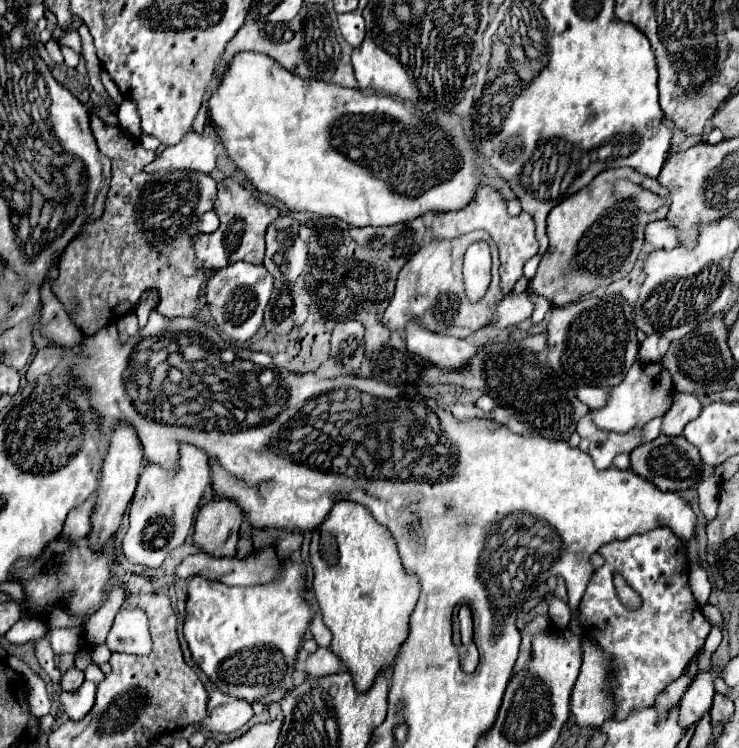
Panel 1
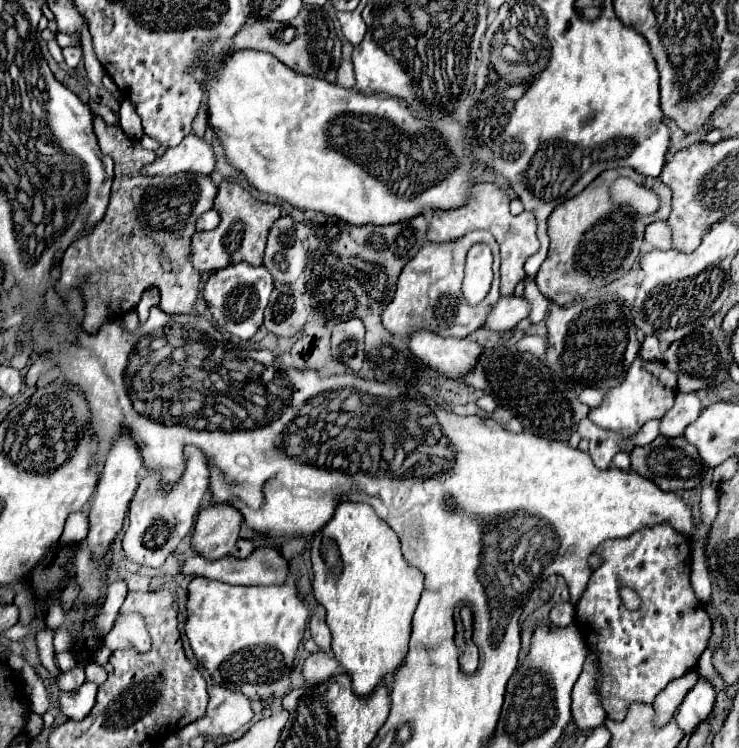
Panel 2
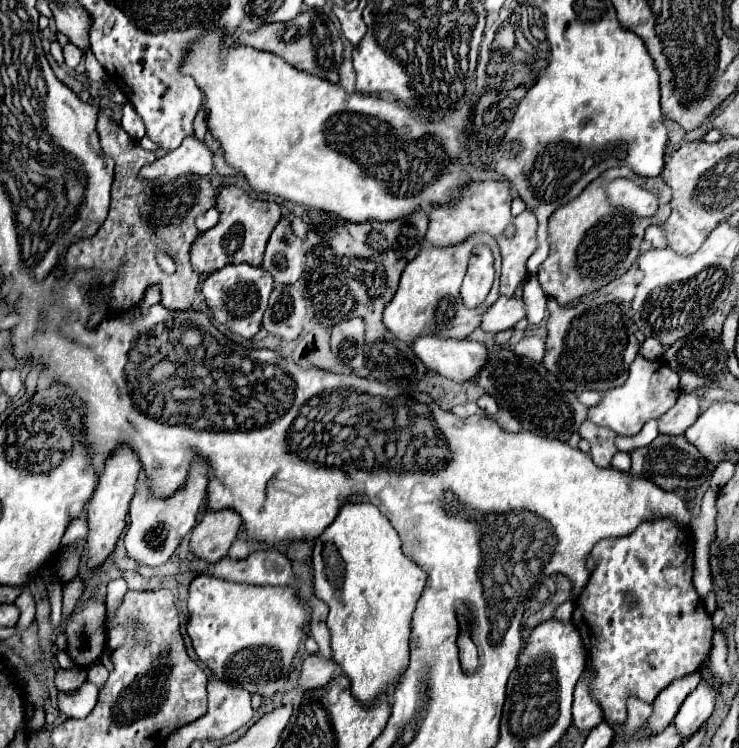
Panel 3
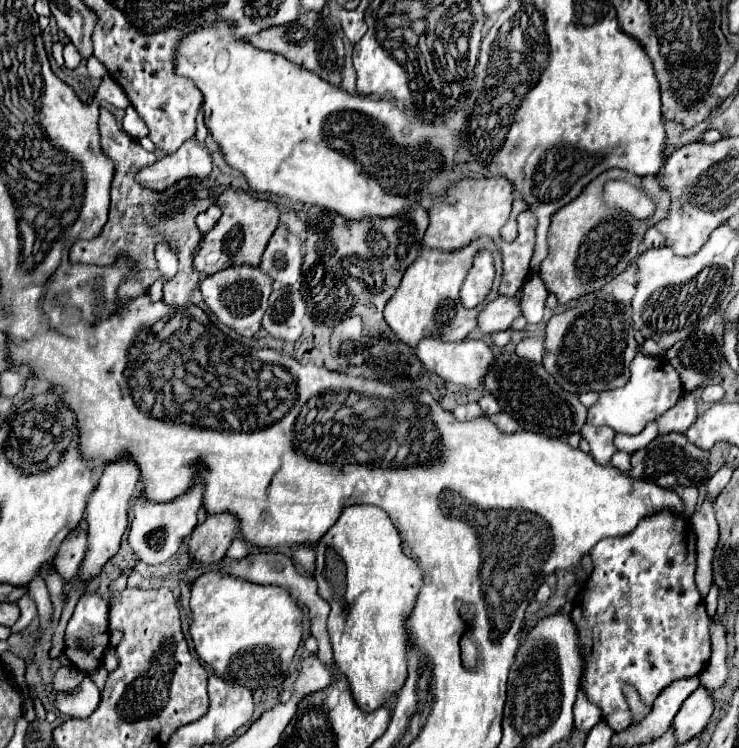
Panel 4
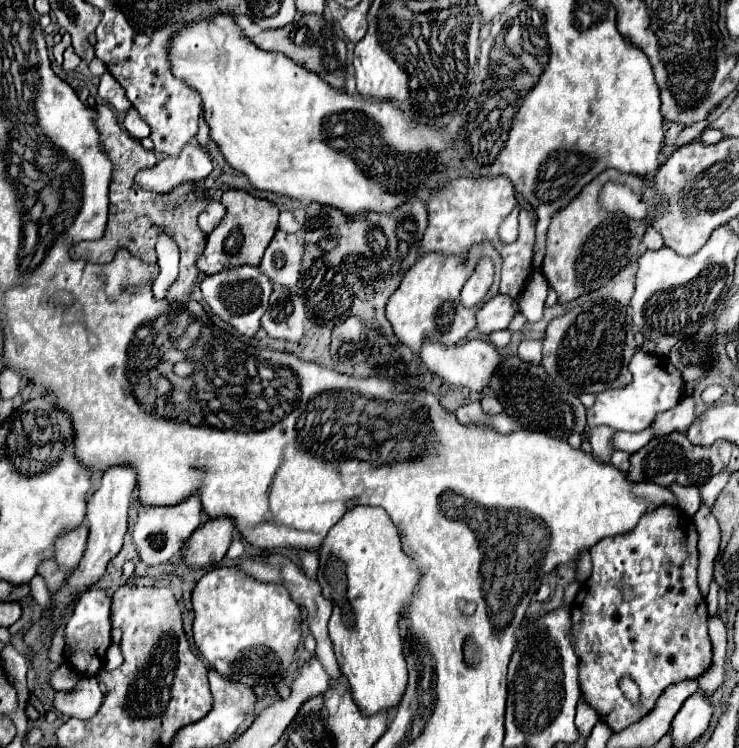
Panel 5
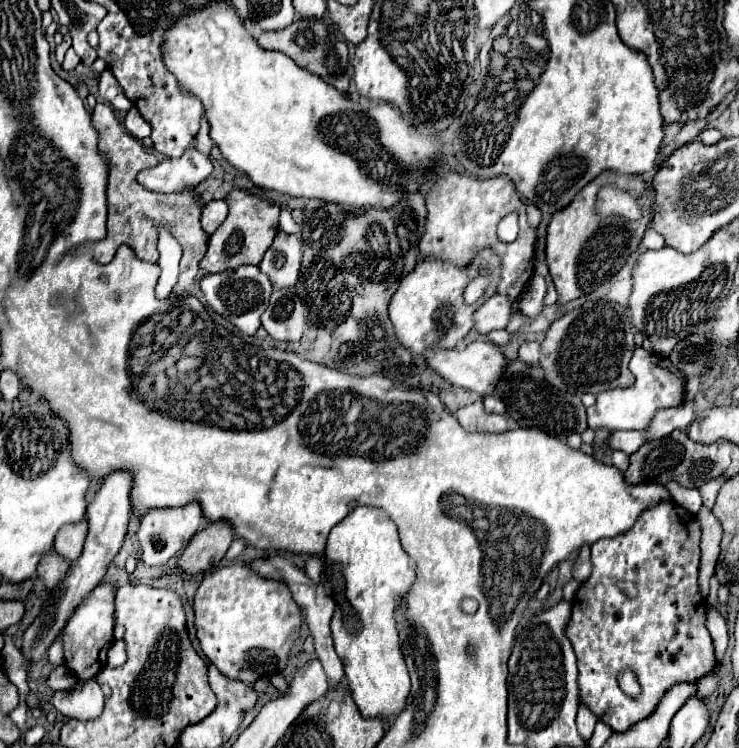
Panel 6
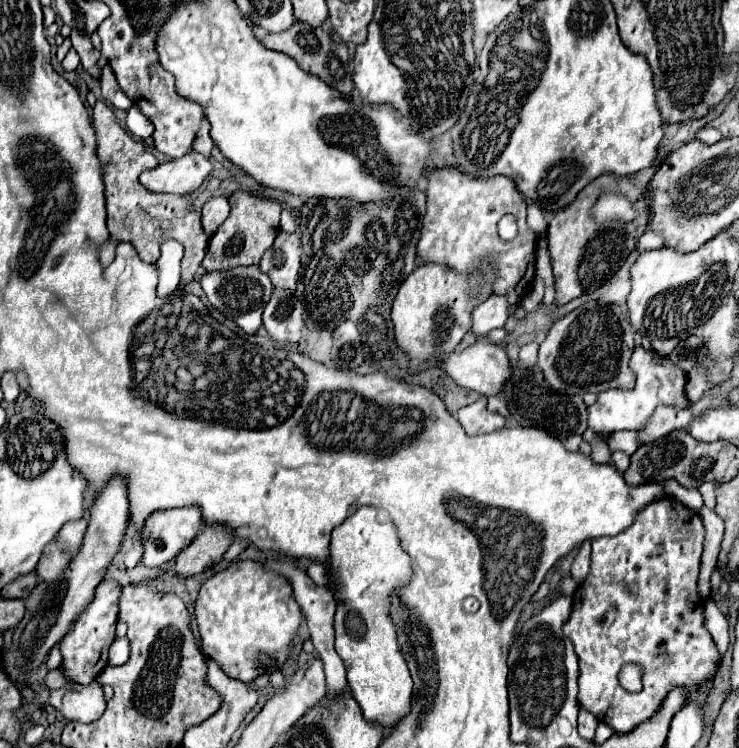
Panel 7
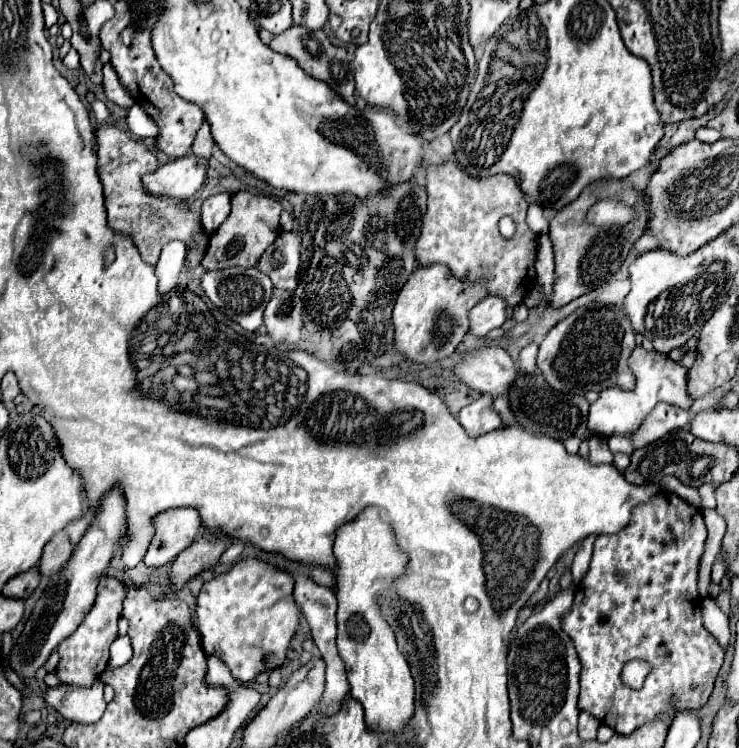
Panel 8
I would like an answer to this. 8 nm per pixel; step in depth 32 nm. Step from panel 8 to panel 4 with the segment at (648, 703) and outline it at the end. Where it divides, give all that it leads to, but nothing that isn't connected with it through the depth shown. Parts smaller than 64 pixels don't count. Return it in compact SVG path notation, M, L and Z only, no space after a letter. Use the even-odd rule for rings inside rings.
M670 512L644 518L634 532L620 538L604 538L590 550L594 572L586 586L578 592L572 608L572 622L580 636L584 654L582 682L588 698L602 710L604 722L620 732L630 724L624 686L630 684L640 692L644 704L652 706L656 696L674 680L700 674L710 660L710 624L702 596L694 584L696 570L696 536L690 522L680 520Z

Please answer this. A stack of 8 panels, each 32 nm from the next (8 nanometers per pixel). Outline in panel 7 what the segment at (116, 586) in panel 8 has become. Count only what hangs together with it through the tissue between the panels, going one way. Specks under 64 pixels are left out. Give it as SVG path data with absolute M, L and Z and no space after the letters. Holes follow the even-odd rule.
M102 580L94 592L92 602L80 612L80 616L74 620L72 628L60 642L62 650L62 668L64 676L78 684L90 684L106 666L108 662L108 648L114 642L114 630L116 630L116 614L118 614L118 596L120 586L112 580Z

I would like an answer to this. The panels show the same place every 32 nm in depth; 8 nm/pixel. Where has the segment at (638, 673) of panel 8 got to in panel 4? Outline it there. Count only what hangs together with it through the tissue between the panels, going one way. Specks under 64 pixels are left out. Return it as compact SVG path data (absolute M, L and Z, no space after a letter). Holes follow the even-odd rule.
M628 688L628 692L626 692L626 700L628 700L630 712L632 712L632 724L630 724L630 726L638 724L638 722L640 722L642 718L646 718L646 716L648 716L648 712L652 710L650 706L646 706L646 704L638 698L638 694L636 694L632 688Z

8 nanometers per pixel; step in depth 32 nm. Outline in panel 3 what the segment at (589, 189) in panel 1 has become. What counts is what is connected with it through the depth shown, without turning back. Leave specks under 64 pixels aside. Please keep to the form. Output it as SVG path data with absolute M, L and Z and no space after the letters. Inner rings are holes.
M626 166L606 170L596 180L592 180L592 184L588 184L580 196L560 206L560 210L556 210L548 220L550 254L538 270L538 282L544 294L556 298L560 306L566 306L572 300L578 300L580 296L594 292L614 278L626 274L640 254L640 242L644 238L646 226L664 222L670 216L670 188L660 178L656 186L660 208L652 218L640 218L626 208L612 206L606 196L606 186L620 176L626 176L636 184L646 182L646 178L636 176Z

